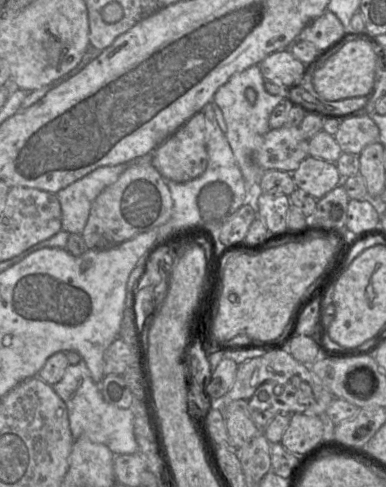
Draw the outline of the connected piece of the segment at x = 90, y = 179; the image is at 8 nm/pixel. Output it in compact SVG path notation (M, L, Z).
M148 153L119 165L100 167L56 193L61 206L62 230L81 235L98 195L129 167L151 162L152 153Z

